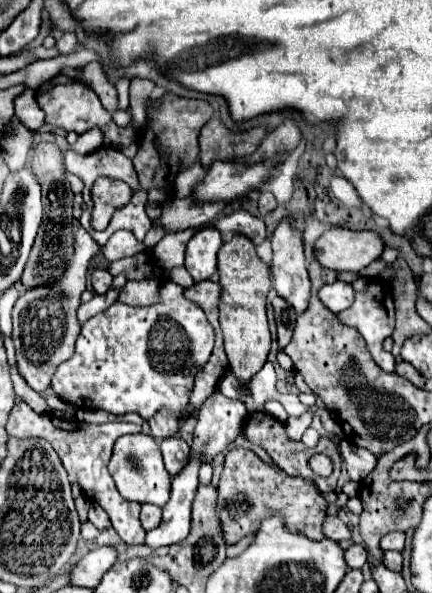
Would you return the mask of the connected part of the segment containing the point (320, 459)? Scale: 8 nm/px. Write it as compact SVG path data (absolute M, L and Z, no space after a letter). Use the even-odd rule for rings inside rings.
M317 455L315 461L313 461L313 469L319 475L329 475L333 471L333 465L331 465L331 461L325 455Z

